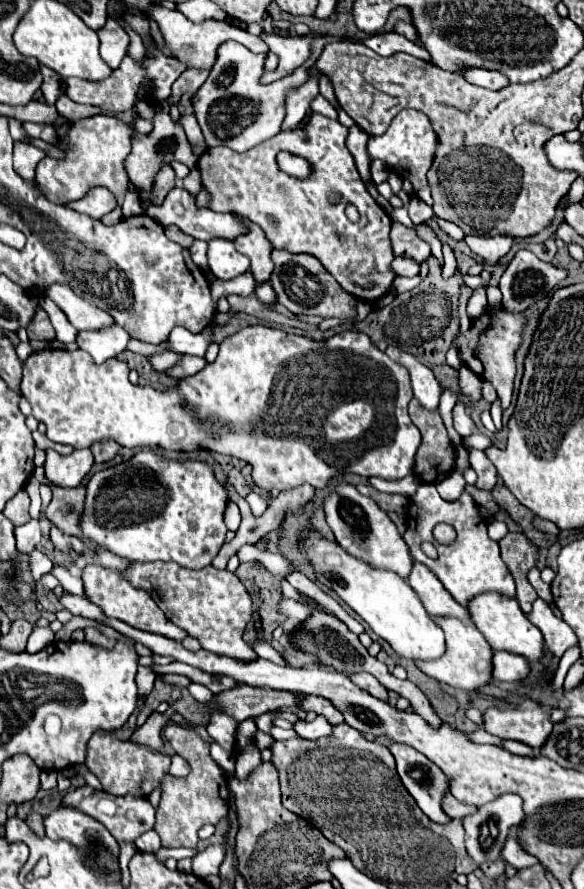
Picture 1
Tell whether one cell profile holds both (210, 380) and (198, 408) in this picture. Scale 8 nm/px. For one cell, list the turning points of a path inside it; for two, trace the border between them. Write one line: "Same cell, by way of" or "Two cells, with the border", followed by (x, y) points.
Same cell, by way of (213, 391)

